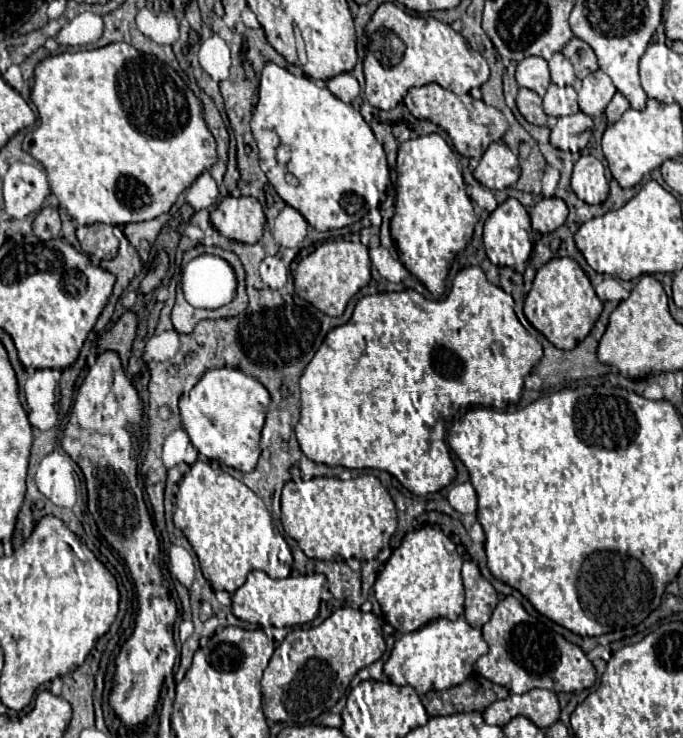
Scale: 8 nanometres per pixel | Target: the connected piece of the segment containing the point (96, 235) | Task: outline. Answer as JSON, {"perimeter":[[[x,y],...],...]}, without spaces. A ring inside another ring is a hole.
{"perimeter":[[[107,224],[77,226],[77,240],[85,254],[95,256],[99,260],[115,258],[119,246],[119,240],[113,236],[113,227]]]}

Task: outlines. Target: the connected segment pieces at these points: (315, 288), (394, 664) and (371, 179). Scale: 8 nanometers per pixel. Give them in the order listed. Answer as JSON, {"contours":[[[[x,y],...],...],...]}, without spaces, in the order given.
{"contours":[[[[329,240],[303,258],[295,272],[295,292],[327,316],[341,316],[347,302],[371,280],[371,260],[361,242]]],[[[459,616],[455,622],[447,618],[437,618],[415,632],[403,634],[395,642],[391,656],[383,666],[383,672],[393,684],[413,686],[417,694],[423,696],[431,690],[447,690],[465,682],[467,676],[473,672],[477,658],[487,654],[487,650],[489,648],[483,640],[481,630],[469,626],[463,616]]],[[[267,62],[263,68],[257,96],[259,100],[251,118],[251,132],[259,146],[261,170],[277,194],[291,208],[299,210],[315,230],[325,232],[359,222],[365,214],[365,196],[367,212],[381,202],[385,188],[389,186],[387,158],[381,142],[377,142],[373,130],[361,118],[359,110],[335,98],[327,88],[321,88],[305,76],[295,76],[273,62]]]]}

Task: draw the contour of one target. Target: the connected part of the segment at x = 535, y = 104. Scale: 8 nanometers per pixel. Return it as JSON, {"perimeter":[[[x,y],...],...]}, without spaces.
{"perimeter":[[[519,88],[517,94],[517,108],[523,114],[523,118],[529,124],[537,124],[537,126],[547,126],[547,114],[543,112],[541,106],[541,98],[529,90],[529,88]]]}

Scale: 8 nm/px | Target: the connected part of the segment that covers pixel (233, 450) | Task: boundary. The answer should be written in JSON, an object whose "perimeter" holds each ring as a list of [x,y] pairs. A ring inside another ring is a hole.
{"perimeter":[[[215,368],[199,378],[187,400],[179,400],[179,410],[183,430],[203,458],[217,460],[241,472],[251,472],[261,454],[259,440],[269,404],[271,396],[259,380],[243,374],[239,368]]]}

